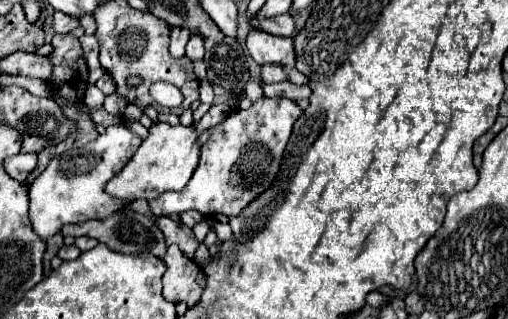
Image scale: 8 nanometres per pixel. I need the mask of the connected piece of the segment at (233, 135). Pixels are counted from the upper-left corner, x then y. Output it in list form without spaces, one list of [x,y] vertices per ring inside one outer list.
[[[262,97],[250,109],[234,111],[222,123],[208,129],[210,139],[200,149],[200,163],[182,191],[168,191],[158,199],[148,201],[152,213],[172,215],[190,209],[200,211],[204,217],[224,213],[226,217],[240,215],[252,199],[260,197],[276,179],[284,149],[292,135],[292,125],[302,115],[302,109],[290,99]]]

